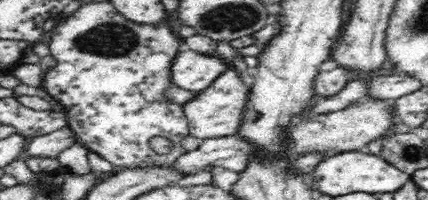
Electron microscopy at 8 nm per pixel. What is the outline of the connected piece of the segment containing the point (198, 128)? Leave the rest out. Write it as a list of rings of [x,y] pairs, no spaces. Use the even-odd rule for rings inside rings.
[[[233,68],[215,77],[215,81],[211,81],[207,89],[197,92],[195,97],[182,104],[183,114],[187,118],[188,135],[200,140],[235,136],[249,89],[249,85],[241,81],[241,77]]]

